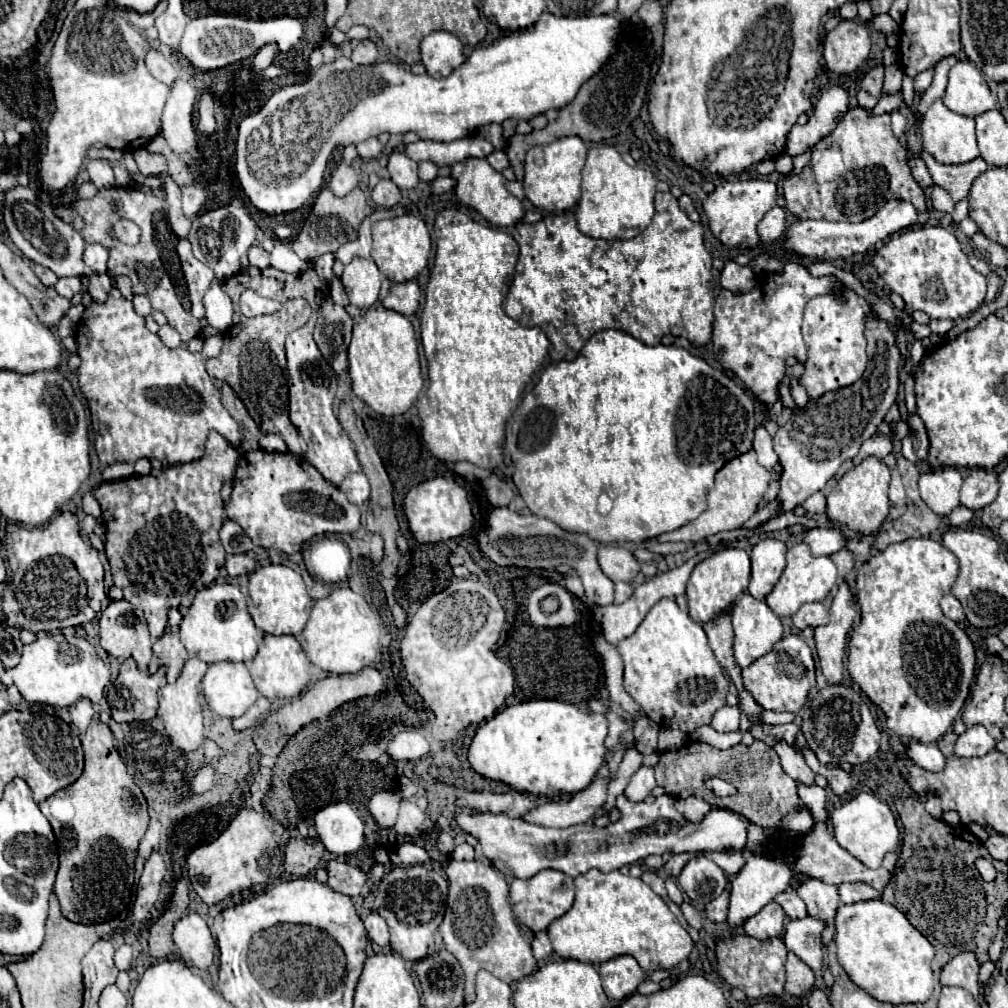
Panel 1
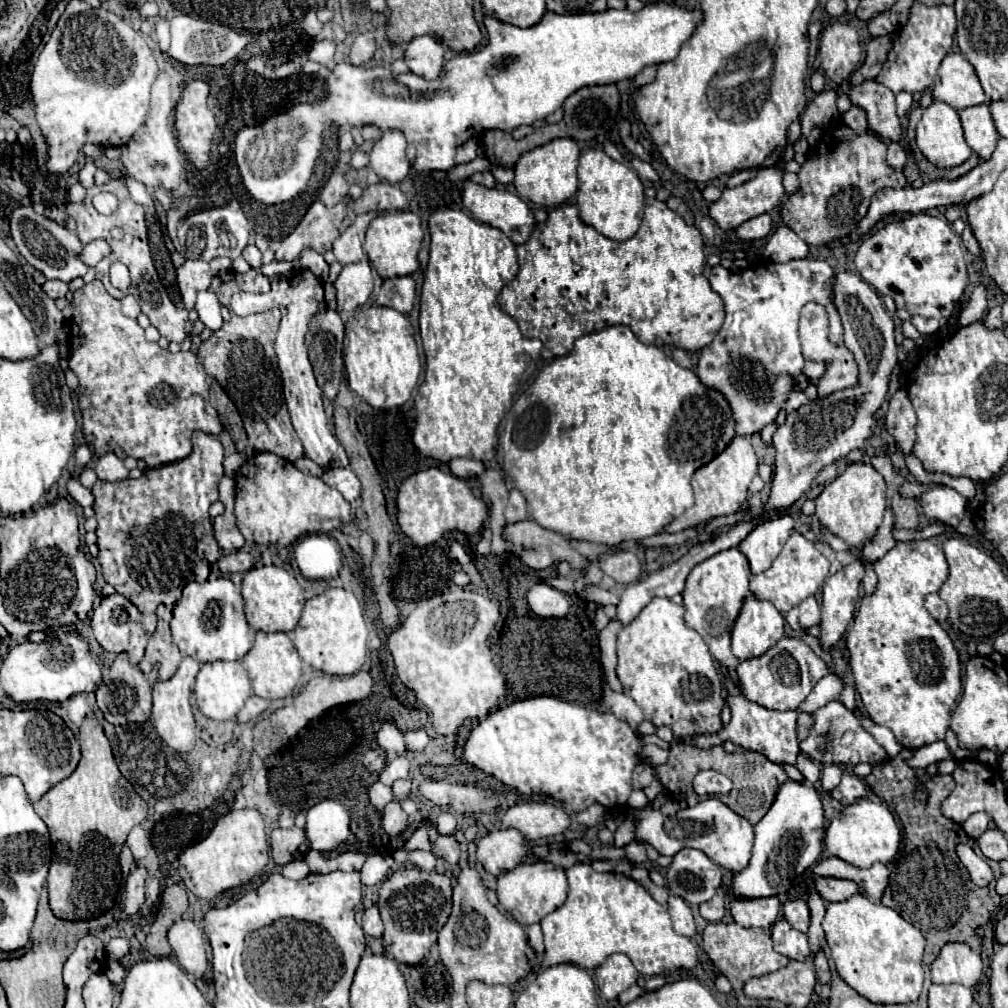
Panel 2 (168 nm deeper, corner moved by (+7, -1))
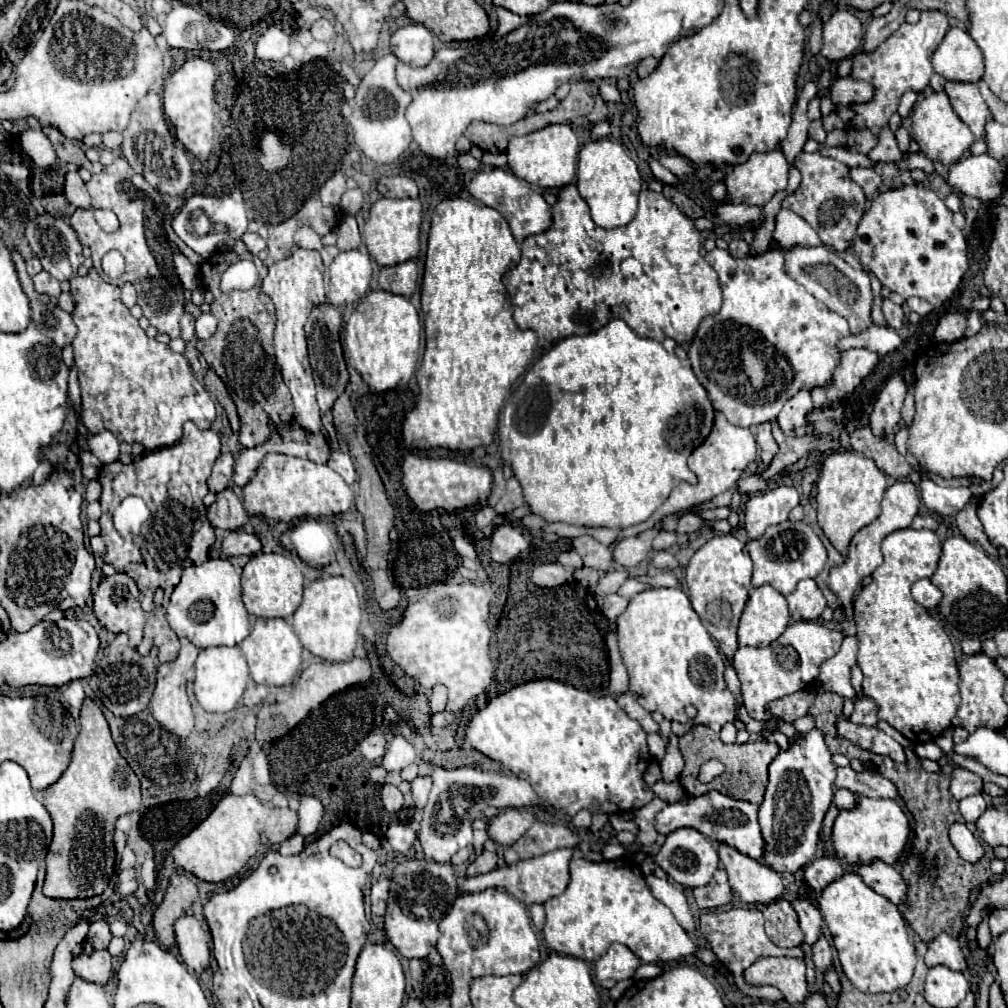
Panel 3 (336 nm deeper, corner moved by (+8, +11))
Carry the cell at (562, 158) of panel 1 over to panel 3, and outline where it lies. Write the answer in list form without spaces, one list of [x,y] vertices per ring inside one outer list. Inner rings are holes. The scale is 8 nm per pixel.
[[[552,124],[542,130],[530,132],[526,136],[514,136],[510,138],[506,156],[510,170],[526,180],[528,184],[540,186],[540,188],[562,188],[570,184],[576,176],[576,164],[578,164],[578,138],[574,130],[568,124]]]

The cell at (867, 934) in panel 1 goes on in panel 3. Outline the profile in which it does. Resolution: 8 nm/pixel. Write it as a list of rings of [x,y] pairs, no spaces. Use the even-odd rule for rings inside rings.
[[[848,872],[828,884],[818,908],[832,934],[842,970],[856,988],[862,992],[894,992],[912,980],[916,950],[908,934],[908,922],[896,904],[868,888],[858,874]]]

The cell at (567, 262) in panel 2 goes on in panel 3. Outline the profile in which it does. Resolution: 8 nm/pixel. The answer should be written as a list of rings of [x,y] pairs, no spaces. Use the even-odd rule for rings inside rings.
[[[568,184],[560,190],[552,206],[552,226],[522,242],[522,260],[514,270],[502,276],[502,282],[512,298],[516,324],[524,330],[534,330],[542,348],[550,348],[572,334],[590,334],[614,318],[622,318],[638,336],[660,342],[672,338],[684,344],[694,338],[700,320],[716,314],[722,304],[720,282],[716,280],[714,268],[700,256],[700,246],[700,230],[696,230],[694,222],[682,214],[674,202],[664,198],[664,194],[642,190],[634,220],[622,228],[606,230],[592,222],[590,208],[578,194],[576,184]],[[626,258],[642,262],[644,274],[640,278],[626,278],[620,272],[620,262]]]

